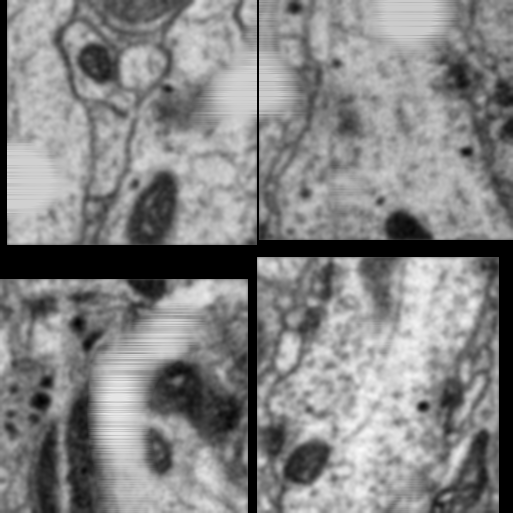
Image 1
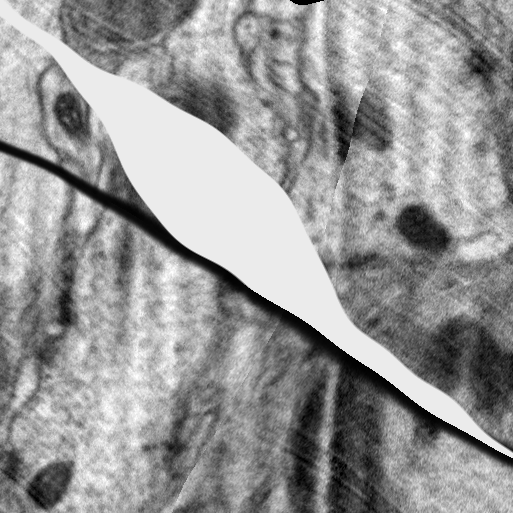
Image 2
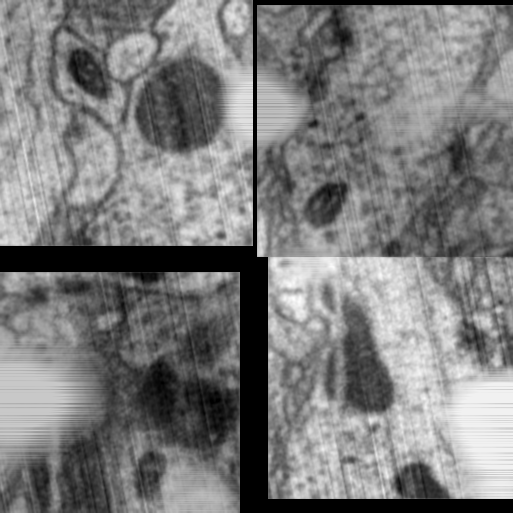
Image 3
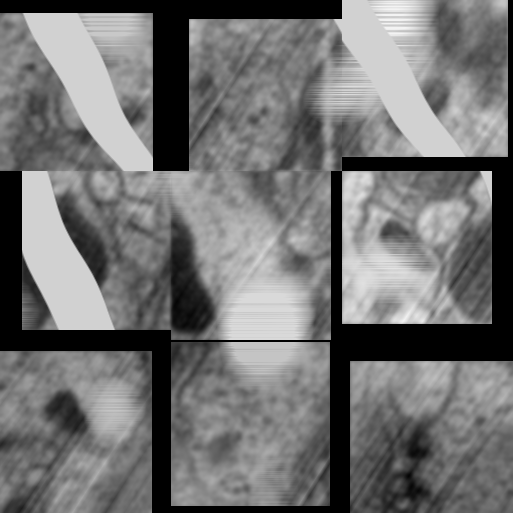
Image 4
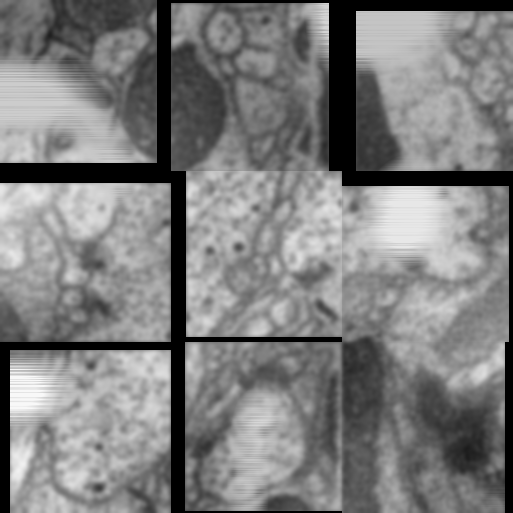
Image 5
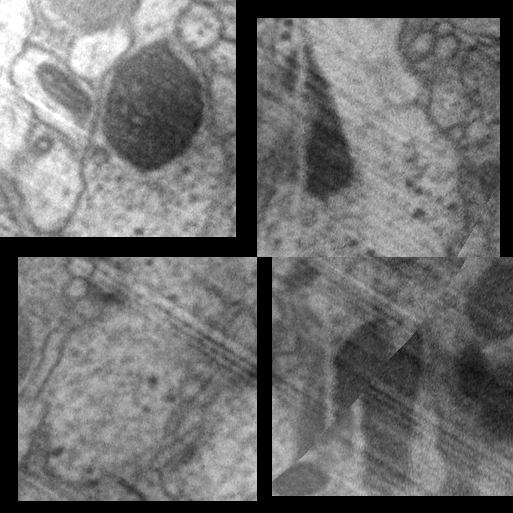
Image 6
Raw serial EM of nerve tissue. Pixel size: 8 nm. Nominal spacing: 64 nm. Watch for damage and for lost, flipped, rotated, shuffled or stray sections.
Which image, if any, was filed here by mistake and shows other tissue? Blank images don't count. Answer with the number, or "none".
none

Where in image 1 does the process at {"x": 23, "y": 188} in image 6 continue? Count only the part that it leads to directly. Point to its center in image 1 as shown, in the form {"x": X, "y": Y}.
{"x": 112, "y": 132}

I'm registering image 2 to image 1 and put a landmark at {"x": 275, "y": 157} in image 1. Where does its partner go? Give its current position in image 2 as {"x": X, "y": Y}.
{"x": 285, "y": 172}

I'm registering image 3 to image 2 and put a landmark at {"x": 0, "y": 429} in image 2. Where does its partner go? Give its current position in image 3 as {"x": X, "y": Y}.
{"x": 273, "y": 152}

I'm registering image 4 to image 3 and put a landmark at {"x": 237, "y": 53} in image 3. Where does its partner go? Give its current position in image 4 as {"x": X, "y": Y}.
{"x": 107, "y": 215}

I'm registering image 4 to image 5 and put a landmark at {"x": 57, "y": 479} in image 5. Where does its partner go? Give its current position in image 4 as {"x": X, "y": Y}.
{"x": 198, "y": 467}

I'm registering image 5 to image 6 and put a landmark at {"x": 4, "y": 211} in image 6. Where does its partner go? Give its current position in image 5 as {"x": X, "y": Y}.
{"x": 39, "y": 227}

